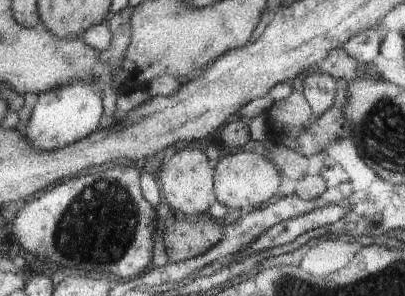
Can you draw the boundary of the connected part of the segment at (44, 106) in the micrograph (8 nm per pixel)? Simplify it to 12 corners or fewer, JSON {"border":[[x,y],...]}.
{"border":[[98,82],[38,95],[19,131],[38,150],[90,137],[104,116]]}

